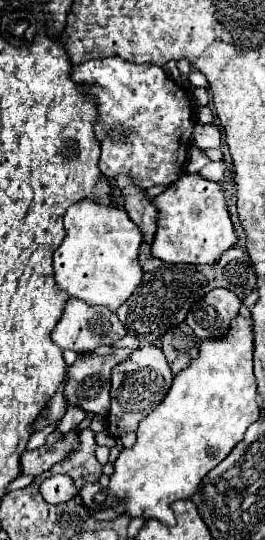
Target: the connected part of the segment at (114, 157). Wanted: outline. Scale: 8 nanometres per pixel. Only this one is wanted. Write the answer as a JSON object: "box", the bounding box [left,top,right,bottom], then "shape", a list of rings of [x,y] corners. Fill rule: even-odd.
{"box":[71,58,195,190],"shape":[[[97,58],[83,62],[73,68],[71,78],[75,82],[87,84],[89,94],[97,96],[99,122],[95,124],[95,134],[101,140],[101,162],[99,168],[103,176],[115,178],[127,174],[143,190],[151,186],[171,186],[183,174],[187,160],[187,150],[191,146],[191,134],[195,128],[193,100],[187,100],[187,90],[175,84],[161,66],[155,64],[129,64],[121,58]]]}

